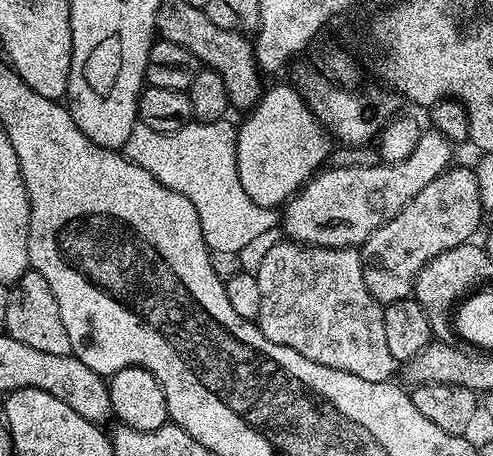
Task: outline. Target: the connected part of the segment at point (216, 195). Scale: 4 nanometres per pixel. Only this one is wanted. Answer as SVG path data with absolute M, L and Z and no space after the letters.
M194 120L175 132L155 132L155 128L137 122L123 147L126 158L139 164L139 168L147 168L159 184L187 196L195 204L195 212L201 217L203 240L214 255L237 254L247 249L279 222L276 209L255 204L243 192L243 184L239 184L237 132L238 127L229 120Z

